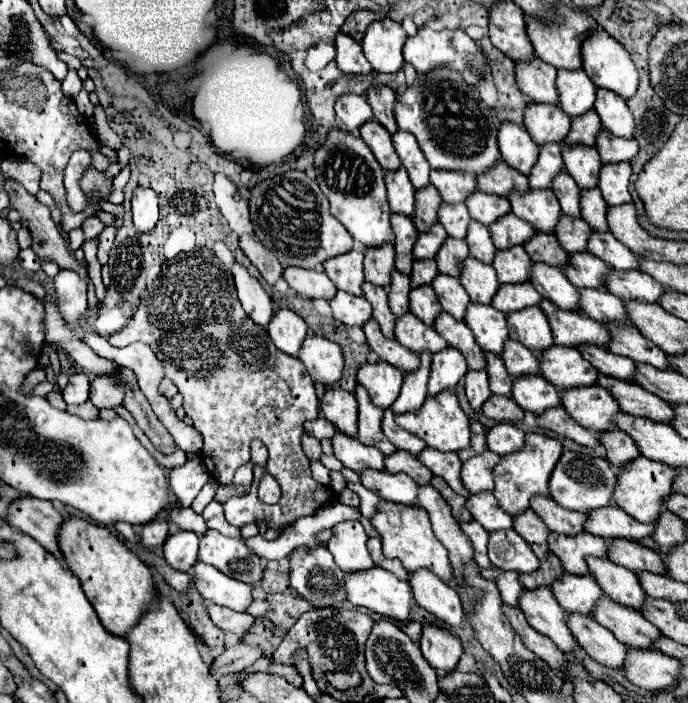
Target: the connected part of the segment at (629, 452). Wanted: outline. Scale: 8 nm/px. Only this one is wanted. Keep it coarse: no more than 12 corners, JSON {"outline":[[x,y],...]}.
{"outline":[[617,428],[601,434],[607,460],[625,466],[641,456],[637,444]]}

